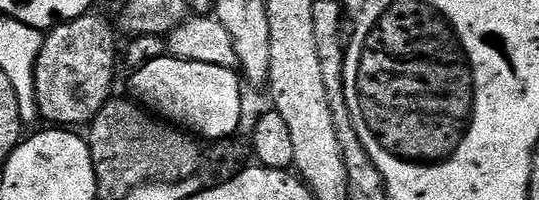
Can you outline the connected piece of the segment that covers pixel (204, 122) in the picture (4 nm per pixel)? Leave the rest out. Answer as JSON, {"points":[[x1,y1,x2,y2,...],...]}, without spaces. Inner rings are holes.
{"points":[[164,56,149,60,130,77,134,97,160,119,206,140,230,138,238,131,235,129,243,118,243,90,235,70]]}

